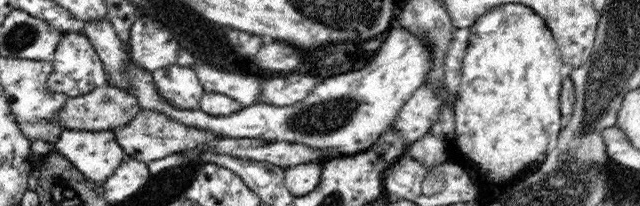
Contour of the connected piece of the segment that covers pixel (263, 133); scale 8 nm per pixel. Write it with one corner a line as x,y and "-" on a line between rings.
393,26
369,67
346,72
339,77
329,77
318,83
307,97
293,105
253,104
226,117
211,116
200,109
175,109
158,94
151,71
133,64
131,55
125,74
142,108
167,115
188,127
203,129
223,138
287,141
351,155
368,150
397,119
400,107
416,89
423,87
431,68
431,55
435,54
431,54
424,39
411,34
405,28

